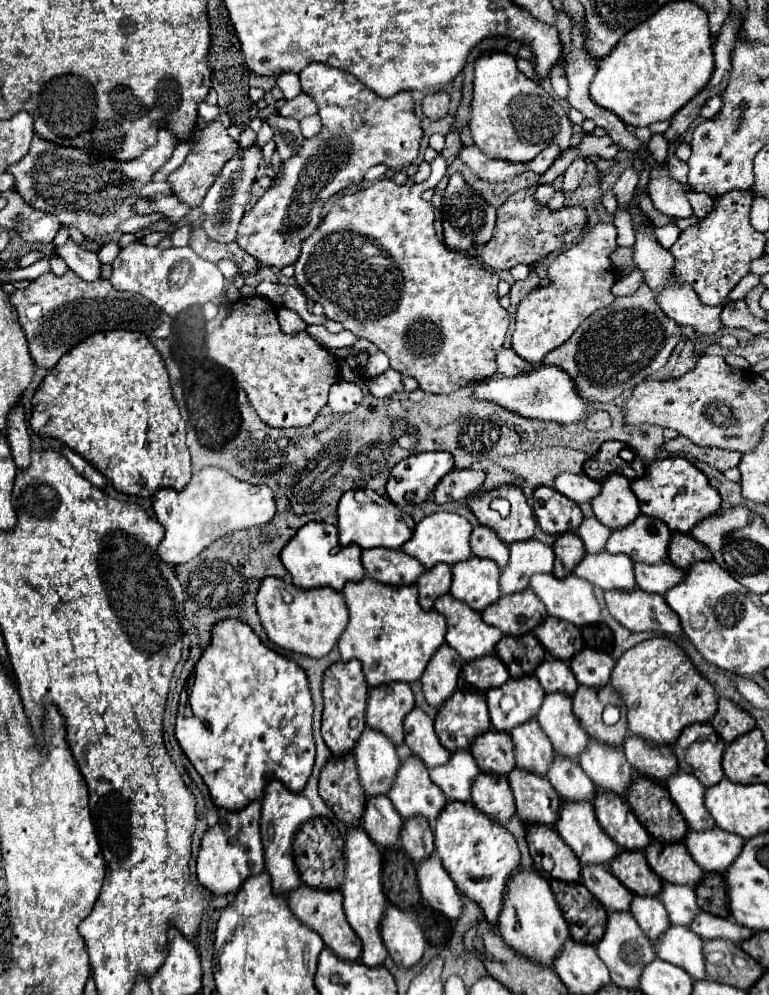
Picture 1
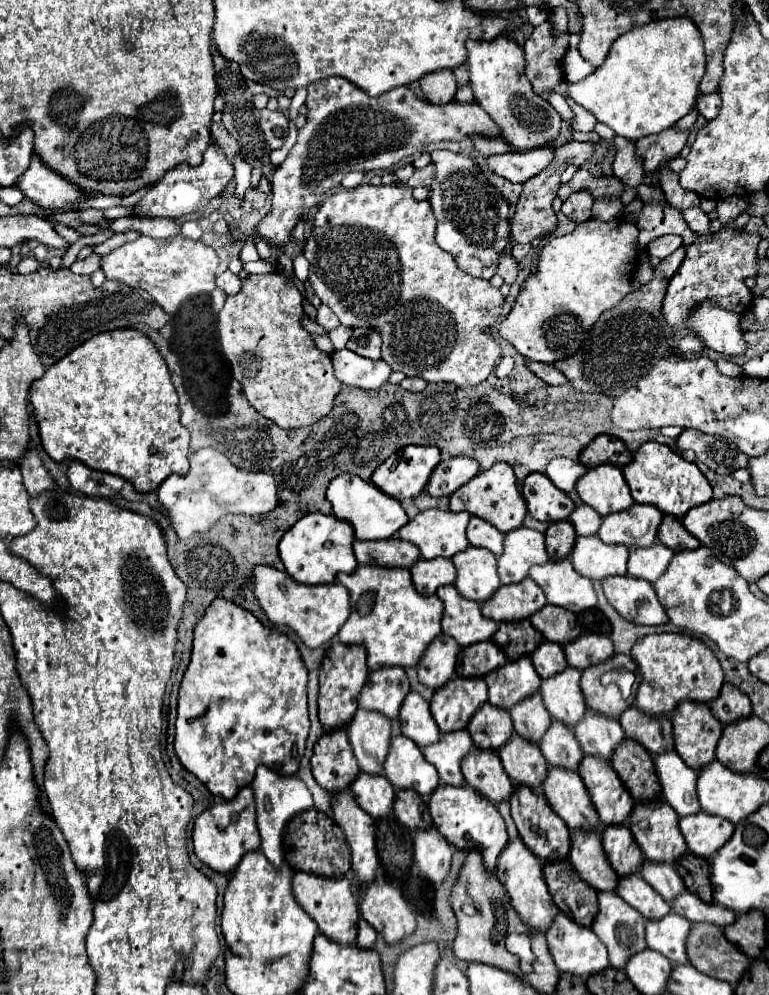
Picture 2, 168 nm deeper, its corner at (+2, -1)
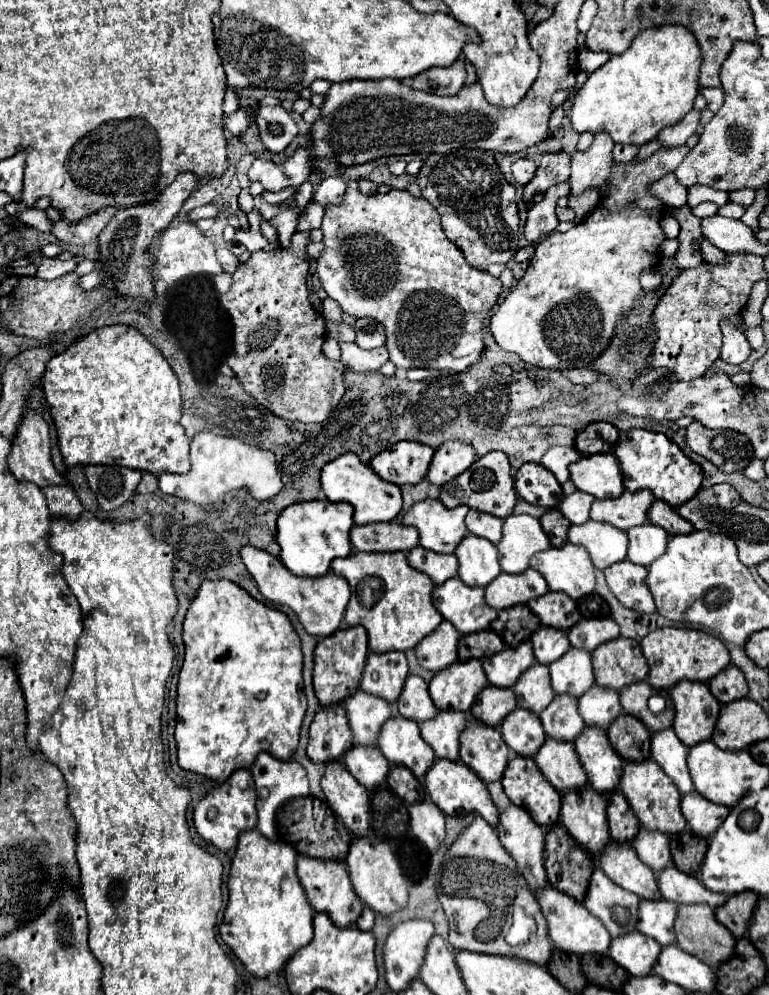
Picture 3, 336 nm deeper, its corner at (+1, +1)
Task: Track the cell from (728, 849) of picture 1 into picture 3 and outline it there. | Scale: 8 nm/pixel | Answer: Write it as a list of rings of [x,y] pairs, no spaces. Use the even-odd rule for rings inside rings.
[[[697,792],[683,796],[681,812],[691,832],[697,832],[697,836],[705,836],[705,838],[709,838],[721,826],[725,816],[729,816],[729,808],[713,804],[703,796],[699,796]]]

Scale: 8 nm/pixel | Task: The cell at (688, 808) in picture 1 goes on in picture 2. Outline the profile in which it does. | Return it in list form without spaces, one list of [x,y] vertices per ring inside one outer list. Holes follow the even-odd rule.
[[[676,750],[658,754],[654,758],[654,766],[660,780],[662,796],[676,810],[678,816],[694,814],[696,810],[700,810],[696,796],[698,772],[686,766]]]

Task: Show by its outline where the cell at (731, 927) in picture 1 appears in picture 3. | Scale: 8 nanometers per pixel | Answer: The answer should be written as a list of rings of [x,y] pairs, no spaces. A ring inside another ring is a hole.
[[[675,866],[665,868],[665,872],[657,876],[657,882],[663,898],[675,904],[709,904],[711,908],[717,908],[727,900],[725,894],[709,892],[699,878],[685,874]]]

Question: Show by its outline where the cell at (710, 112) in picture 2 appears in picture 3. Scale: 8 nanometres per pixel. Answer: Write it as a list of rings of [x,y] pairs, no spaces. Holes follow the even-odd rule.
[[[701,88],[701,94],[707,100],[707,108],[711,112],[719,112],[719,108],[723,106],[723,90],[721,88]]]

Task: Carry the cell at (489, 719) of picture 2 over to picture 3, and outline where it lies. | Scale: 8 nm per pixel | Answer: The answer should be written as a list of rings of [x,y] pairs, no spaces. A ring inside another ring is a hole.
[[[487,686],[477,696],[471,708],[471,716],[483,722],[485,726],[497,728],[505,720],[505,716],[509,716],[515,708],[517,708],[517,700],[511,688]]]

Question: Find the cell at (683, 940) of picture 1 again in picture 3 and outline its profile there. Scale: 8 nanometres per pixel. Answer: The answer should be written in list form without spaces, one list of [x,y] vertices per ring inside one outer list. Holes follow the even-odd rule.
[[[641,900],[637,930],[645,936],[651,936],[661,946],[675,944],[675,920],[677,904],[669,900]]]

